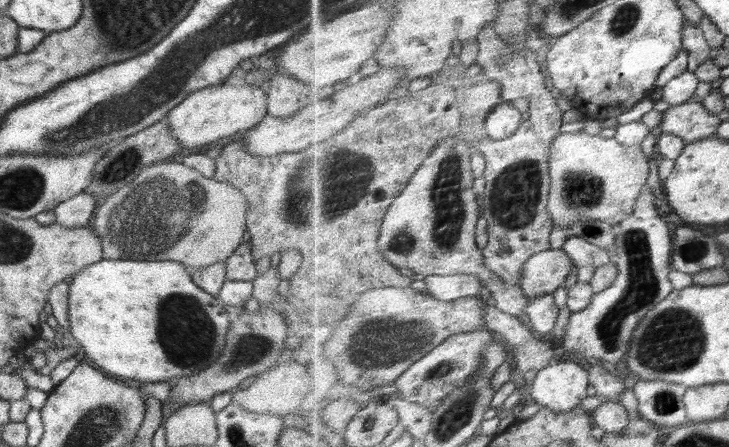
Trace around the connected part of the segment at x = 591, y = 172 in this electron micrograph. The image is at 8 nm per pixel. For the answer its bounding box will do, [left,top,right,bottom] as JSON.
[549,132,650,228]

